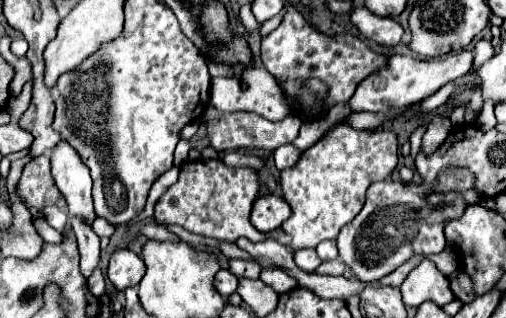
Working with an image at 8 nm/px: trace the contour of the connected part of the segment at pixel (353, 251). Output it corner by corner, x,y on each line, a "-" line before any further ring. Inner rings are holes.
445,168
439,174
439,182
435,188
431,186
411,186
397,180
383,180
377,184
371,184
367,190
365,206
357,214
355,220
351,220
337,236
337,248
339,258
351,268
351,272
361,282
373,282
401,264
405,264
413,254
439,254
445,248
445,236
443,236
443,222
449,218
457,218
463,214
465,204
461,200
447,204
445,210
435,210
425,202
425,196
431,192
447,192
447,190
467,190
473,188
473,174
467,168

